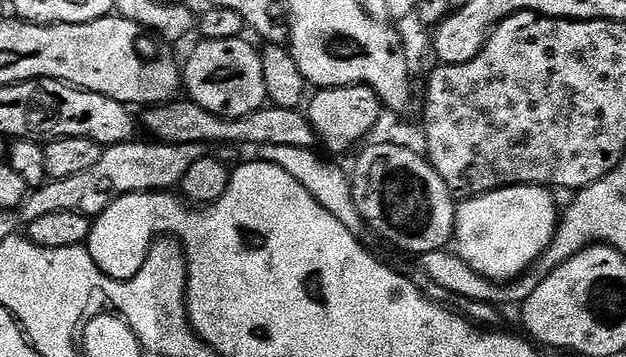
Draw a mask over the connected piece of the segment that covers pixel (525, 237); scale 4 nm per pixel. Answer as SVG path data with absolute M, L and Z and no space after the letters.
M505 186L475 198L467 198L457 203L454 211L453 245L459 258L480 276L505 284L525 274L538 258L552 244L554 233L560 229L560 206L554 203L554 198L545 186Z

